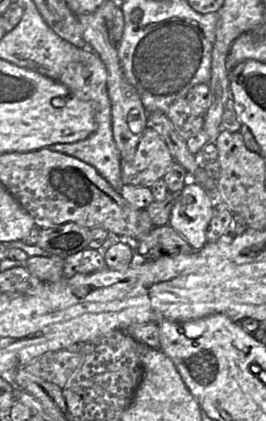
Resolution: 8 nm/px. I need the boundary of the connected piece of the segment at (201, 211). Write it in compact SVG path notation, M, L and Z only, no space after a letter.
M189 180L171 210L168 225L182 235L195 250L206 243L206 231L212 218L213 198L197 182Z

